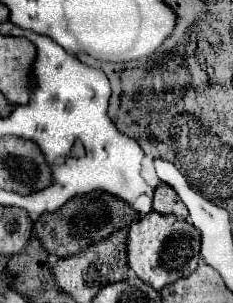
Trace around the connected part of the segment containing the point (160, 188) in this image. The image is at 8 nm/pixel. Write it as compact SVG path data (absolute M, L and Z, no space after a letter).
M159 183L153 195L153 209L157 213L173 213L179 219L187 217L187 209L185 205L181 205L177 193L173 193L173 189L169 189L169 185Z

